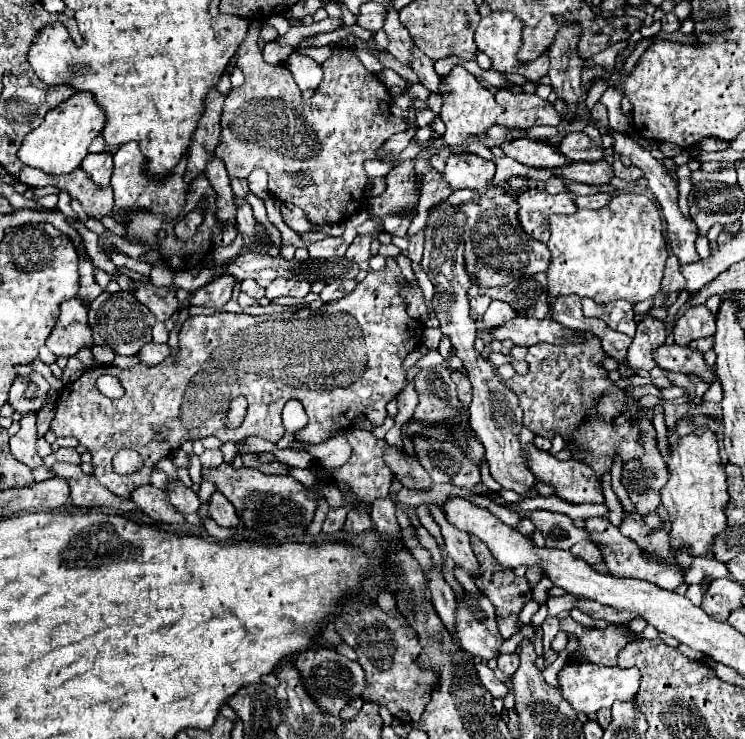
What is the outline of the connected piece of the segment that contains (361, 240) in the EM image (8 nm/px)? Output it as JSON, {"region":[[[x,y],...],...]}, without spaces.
{"region":[[[358,235],[358,237],[352,241],[352,245],[348,247],[346,259],[348,259],[348,261],[354,261],[354,263],[358,263],[358,261],[368,261],[368,259],[370,259],[370,243],[372,243],[372,237],[374,237],[374,235]]]}

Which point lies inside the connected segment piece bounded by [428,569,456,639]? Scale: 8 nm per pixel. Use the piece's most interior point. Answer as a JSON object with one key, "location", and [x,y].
{"location":[443,599]}

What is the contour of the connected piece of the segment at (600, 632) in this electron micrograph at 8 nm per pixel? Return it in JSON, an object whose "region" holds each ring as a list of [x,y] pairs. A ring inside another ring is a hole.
{"region":[[[566,617],[560,621],[560,629],[580,639],[578,649],[572,655],[574,661],[582,661],[582,657],[586,657],[592,659],[592,663],[614,667],[618,653],[628,643],[628,639],[622,635],[622,629],[616,625],[608,625],[606,629],[582,627],[574,619]]]}

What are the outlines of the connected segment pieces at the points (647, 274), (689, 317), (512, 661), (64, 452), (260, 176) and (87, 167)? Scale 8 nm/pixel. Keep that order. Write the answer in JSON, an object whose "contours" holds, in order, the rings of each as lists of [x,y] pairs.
{"contours":[[[[614,195],[604,209],[578,209],[572,215],[552,215],[550,217],[550,241],[548,249],[552,253],[550,269],[548,269],[548,295],[570,295],[576,293],[580,297],[590,297],[596,303],[610,303],[618,299],[626,299],[630,303],[638,303],[654,297],[660,291],[662,269],[668,259],[668,245],[662,233],[664,221],[656,203],[648,195]]],[[[706,305],[690,307],[686,311],[686,315],[680,317],[676,321],[676,325],[674,325],[674,341],[676,341],[676,345],[686,347],[694,339],[714,335],[714,331],[716,331],[714,319],[716,317],[710,313],[710,309]]],[[[500,655],[498,657],[498,669],[502,671],[502,673],[506,673],[506,675],[512,675],[514,671],[516,671],[516,667],[518,667],[518,655]]],[[[60,447],[60,449],[56,449],[52,455],[48,455],[44,459],[44,467],[50,467],[50,465],[54,465],[58,461],[62,461],[62,463],[80,463],[80,455],[76,453],[76,449]]],[[[254,169],[250,175],[248,175],[248,187],[254,195],[258,195],[260,199],[264,199],[268,195],[268,189],[266,189],[266,173],[262,169]]],[[[102,151],[102,153],[90,153],[82,161],[82,169],[92,177],[92,181],[100,187],[106,187],[112,177],[112,153]]]]}

